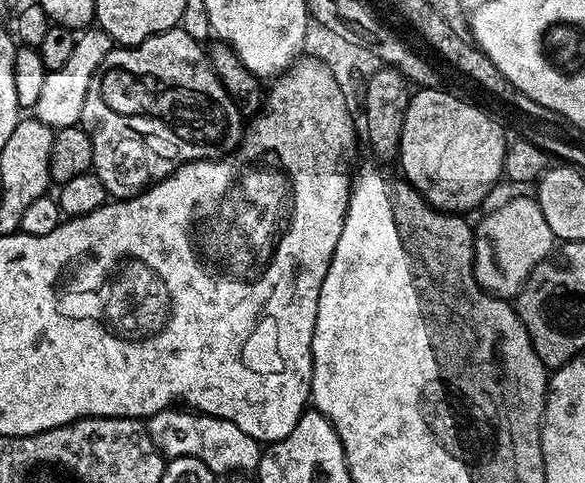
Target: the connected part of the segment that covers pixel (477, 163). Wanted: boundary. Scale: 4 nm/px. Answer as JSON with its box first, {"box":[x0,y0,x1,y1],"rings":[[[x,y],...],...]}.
{"box":[398,88,509,214],"rings":[[[419,88],[407,103],[399,139],[398,171],[434,208],[467,214],[494,190],[498,180],[504,179],[509,136],[490,111],[482,112],[477,105],[441,89]]]}

